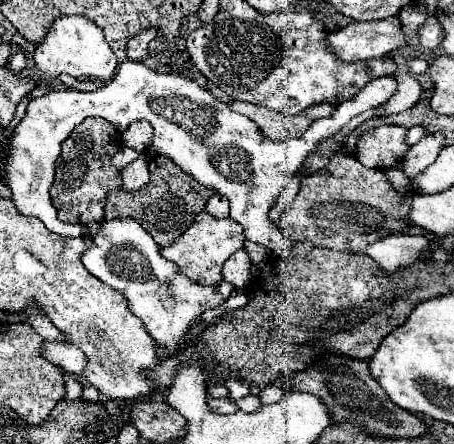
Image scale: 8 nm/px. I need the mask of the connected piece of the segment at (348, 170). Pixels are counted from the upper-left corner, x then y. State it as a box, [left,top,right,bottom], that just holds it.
[278,152,414,254]

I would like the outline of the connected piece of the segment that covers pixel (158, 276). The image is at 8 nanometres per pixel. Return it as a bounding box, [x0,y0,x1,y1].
[82,218,234,358]

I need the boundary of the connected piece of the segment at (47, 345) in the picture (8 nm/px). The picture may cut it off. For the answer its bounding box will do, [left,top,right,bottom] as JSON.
[44,342,86,368]

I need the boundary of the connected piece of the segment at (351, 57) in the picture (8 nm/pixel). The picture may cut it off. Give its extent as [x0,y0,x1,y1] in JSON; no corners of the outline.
[326,16,406,62]

